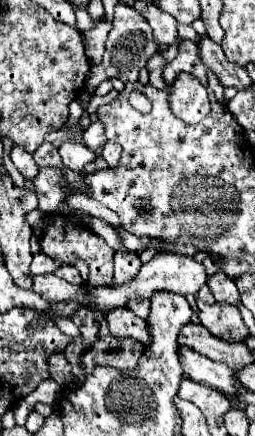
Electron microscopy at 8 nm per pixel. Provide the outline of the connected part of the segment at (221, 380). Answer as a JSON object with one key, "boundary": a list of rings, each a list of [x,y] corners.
{"boundary":[[[179,347],[179,361],[187,379],[215,387],[227,397],[239,399],[239,381],[233,369],[227,369],[227,365],[211,361],[189,347]]]}

